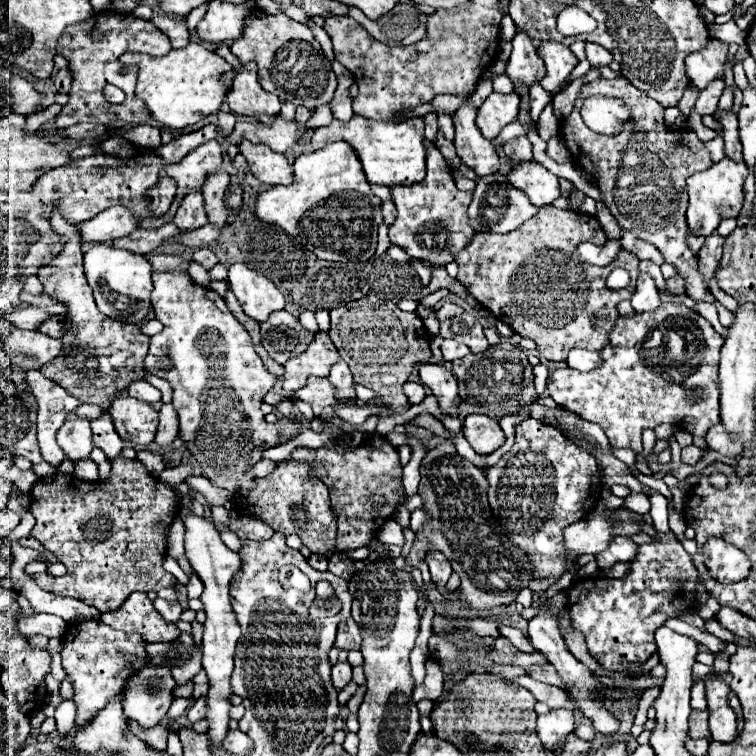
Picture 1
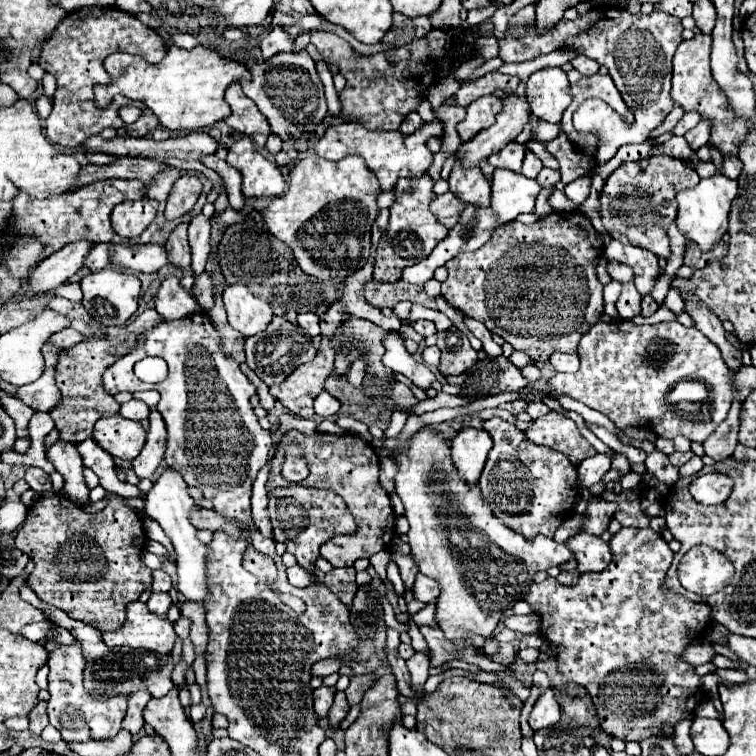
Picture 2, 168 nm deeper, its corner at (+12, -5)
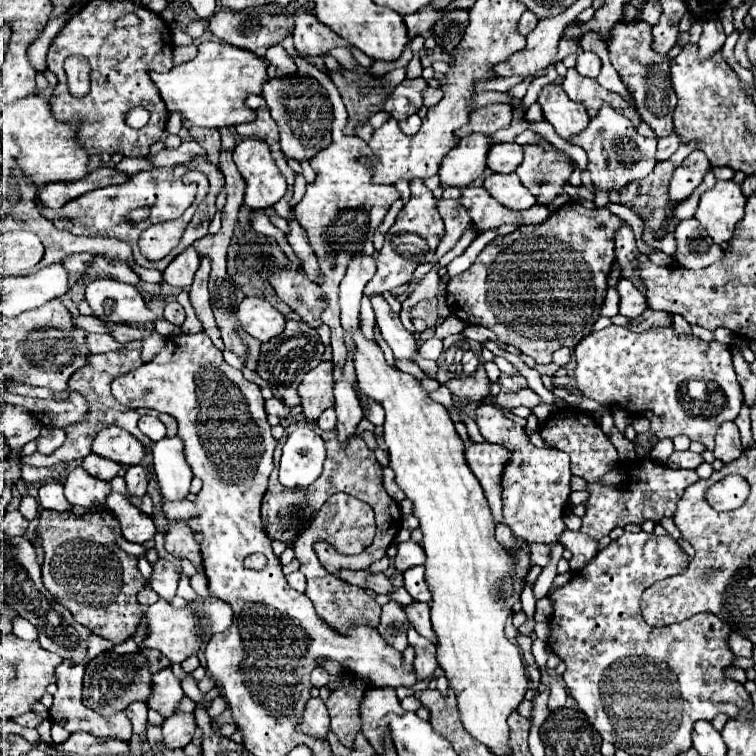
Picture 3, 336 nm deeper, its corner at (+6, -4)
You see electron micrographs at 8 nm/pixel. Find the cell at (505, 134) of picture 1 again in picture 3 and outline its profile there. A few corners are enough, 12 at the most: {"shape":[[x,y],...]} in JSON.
{"shape":[[600,108],[570,136],[588,152],[592,184],[618,190],[646,178],[656,140]]}

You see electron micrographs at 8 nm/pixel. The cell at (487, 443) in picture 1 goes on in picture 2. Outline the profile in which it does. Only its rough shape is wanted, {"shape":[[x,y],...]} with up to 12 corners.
{"shape":[[462,429],[452,439],[452,463],[476,485],[492,449],[484,429]]}

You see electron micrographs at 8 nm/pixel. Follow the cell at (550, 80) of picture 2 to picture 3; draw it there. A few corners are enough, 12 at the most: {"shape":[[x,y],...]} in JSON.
{"shape":[[562,84],[538,96],[544,118],[562,138],[590,122],[584,104]]}

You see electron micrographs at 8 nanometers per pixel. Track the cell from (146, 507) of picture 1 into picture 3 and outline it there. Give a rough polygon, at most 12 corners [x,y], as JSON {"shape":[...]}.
{"shape":[[42,510],[44,588],[114,644],[144,616],[112,512]]}

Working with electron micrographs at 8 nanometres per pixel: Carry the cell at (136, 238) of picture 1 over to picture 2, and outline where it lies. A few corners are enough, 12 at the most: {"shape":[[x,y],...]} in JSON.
{"shape":[[98,243],[84,259],[84,267],[110,267],[110,245]]}

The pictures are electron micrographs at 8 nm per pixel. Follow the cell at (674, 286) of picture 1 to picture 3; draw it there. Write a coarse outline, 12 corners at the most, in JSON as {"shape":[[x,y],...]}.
{"shape":[[648,308],[630,322],[634,332],[672,322],[670,314]]}

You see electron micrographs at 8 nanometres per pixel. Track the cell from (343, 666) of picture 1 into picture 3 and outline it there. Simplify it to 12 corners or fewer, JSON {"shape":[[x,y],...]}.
{"shape":[[320,696],[310,698],[298,728],[326,738],[330,714]]}

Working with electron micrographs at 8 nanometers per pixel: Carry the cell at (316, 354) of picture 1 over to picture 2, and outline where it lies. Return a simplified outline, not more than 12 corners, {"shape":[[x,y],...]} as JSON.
{"shape":[[320,321],[322,345],[270,393],[294,415],[310,419],[312,401],[332,373],[336,329]]}

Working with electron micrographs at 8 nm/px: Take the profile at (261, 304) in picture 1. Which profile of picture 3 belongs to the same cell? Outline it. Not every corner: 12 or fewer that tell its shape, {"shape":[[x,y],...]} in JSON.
{"shape":[[248,296],[238,322],[260,342],[278,336],[284,316],[264,298]]}

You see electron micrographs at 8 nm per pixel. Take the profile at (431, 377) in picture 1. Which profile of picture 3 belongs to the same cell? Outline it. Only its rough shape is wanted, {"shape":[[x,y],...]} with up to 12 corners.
{"shape":[[382,296],[372,298],[382,338],[396,358],[414,362],[414,336]]}

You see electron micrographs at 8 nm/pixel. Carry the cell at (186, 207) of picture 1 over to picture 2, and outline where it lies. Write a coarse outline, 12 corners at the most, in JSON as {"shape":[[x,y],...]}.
{"shape":[[186,223],[170,235],[168,263],[188,271]]}

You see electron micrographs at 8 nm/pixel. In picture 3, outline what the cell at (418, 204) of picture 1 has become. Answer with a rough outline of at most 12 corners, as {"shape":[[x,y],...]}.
{"shape":[[420,178],[376,256],[360,330],[374,342],[370,298],[410,282],[432,260],[444,222]]}

